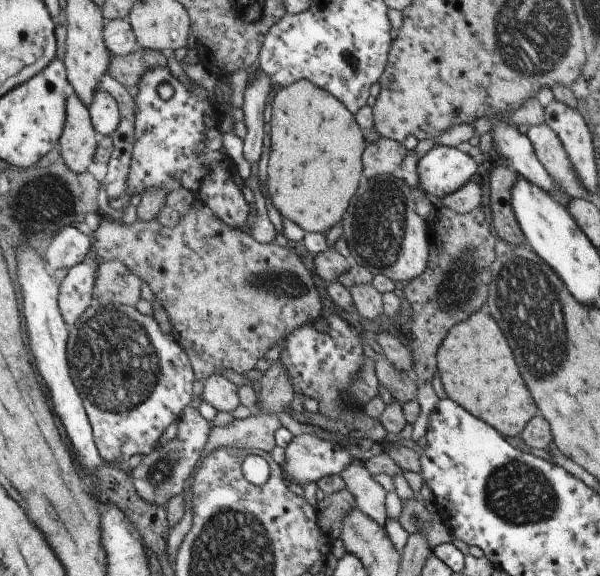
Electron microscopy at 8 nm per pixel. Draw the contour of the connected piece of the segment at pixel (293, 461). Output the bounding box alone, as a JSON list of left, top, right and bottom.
[284,434,353,485]

